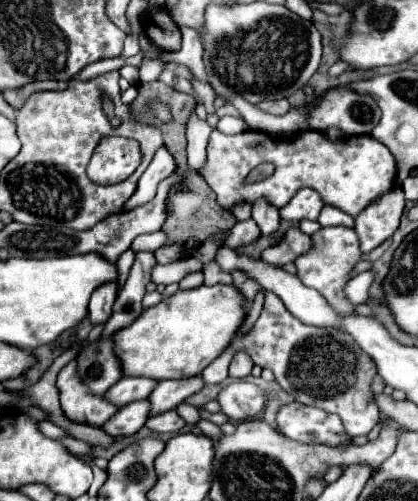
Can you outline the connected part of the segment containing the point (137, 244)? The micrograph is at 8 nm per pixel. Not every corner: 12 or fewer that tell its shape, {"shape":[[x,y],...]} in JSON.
{"shape":[[159,232],[141,234],[133,240],[133,252],[155,252],[165,242]]}

